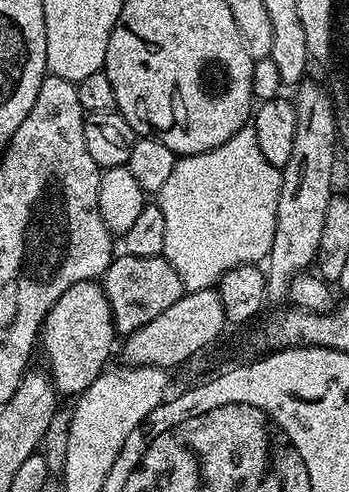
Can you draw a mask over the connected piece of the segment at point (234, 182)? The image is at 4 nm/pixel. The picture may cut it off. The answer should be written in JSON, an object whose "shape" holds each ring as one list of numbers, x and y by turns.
{"shape":[[252,127,239,129,226,143,202,154,181,156,170,179,160,188,158,208,164,220,164,252,162,256,178,271,185,290,210,289,226,271,239,265,263,262,271,251,278,215,281,170,266,160,258,147,262,140]]}

